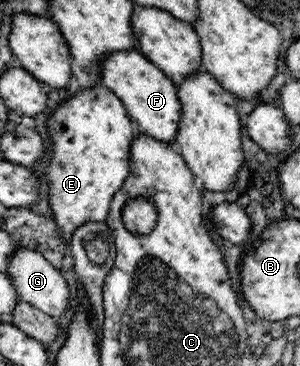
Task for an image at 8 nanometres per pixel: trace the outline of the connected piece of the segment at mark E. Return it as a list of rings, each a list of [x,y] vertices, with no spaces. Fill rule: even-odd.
[[[102,83],[80,92],[66,100],[50,116],[47,122],[52,136],[52,158],[48,164],[42,162],[46,169],[46,178],[50,182],[50,208],[56,216],[57,229],[68,241],[82,222],[102,222],[107,217],[114,195],[122,188],[130,172],[131,142],[136,137],[136,127],[128,116],[123,102]]]

